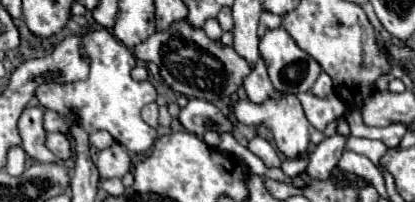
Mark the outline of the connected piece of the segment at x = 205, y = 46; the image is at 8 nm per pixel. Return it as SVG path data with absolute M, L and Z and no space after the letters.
M189 20L173 22L167 30L157 30L145 42L133 48L135 58L143 62L155 62L161 68L163 82L179 94L189 98L199 98L207 102L217 102L219 98L229 98L251 72L251 66L243 56L235 52L233 46L225 46L221 40L211 40L203 28L195 28Z

